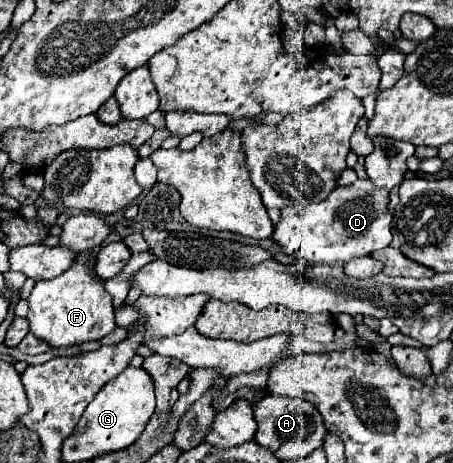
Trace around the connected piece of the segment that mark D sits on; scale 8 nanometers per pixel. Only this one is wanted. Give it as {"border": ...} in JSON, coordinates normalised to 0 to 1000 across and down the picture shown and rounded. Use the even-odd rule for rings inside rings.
{"border":[[[790,387],[777,400],[742,404],[715,434],[680,447],[627,447],[600,516],[627,546],[667,555],[684,568],[768,568],[773,559],[848,538],[865,521],[865,464],[852,456],[857,421],[821,404],[817,387]]]}

